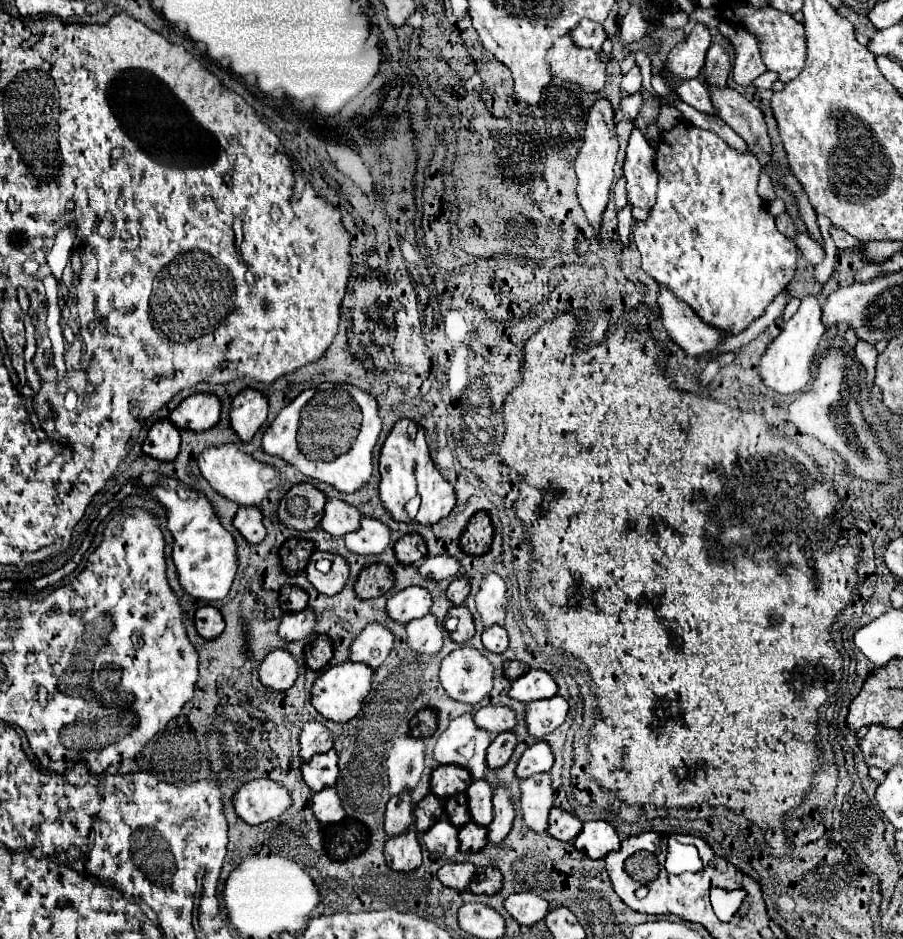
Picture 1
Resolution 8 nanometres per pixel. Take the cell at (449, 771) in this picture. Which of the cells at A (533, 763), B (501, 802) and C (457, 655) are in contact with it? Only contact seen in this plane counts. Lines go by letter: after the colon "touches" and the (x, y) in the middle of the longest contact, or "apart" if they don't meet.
A: apart
B: apart
C: apart

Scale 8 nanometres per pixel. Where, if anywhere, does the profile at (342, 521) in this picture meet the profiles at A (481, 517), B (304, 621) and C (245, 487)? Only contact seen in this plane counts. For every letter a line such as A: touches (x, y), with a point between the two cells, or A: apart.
A: apart
B: apart
C: apart

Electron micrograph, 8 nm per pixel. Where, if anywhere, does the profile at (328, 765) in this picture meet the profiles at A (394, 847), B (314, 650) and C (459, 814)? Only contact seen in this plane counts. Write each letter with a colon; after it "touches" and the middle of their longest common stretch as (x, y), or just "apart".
A: apart
B: apart
C: apart

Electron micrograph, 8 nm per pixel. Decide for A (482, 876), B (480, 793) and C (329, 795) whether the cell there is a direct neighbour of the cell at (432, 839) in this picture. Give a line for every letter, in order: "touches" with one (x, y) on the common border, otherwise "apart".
A: apart
B: apart
C: apart

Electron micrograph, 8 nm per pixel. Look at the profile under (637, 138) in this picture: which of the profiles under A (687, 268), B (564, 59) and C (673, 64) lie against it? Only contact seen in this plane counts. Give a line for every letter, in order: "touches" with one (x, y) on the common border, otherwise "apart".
A: touches (657, 187)
B: apart
C: apart

